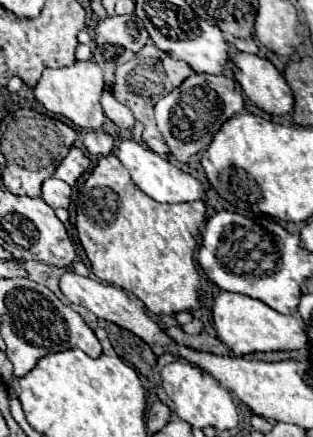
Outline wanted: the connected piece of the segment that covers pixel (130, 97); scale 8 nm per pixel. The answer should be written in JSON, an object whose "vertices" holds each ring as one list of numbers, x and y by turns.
{"vertices":[[147,43,135,57,135,67,131,63,125,63,121,67,117,67,115,71,115,85,111,89,113,97,123,103,125,107,129,107,135,115,137,121,143,123,143,141,147,143,147,147,155,153,161,153,165,155,167,153,167,147,165,147,165,141,161,139,161,133,157,131,157,125,155,125,155,117,153,117,153,105,157,103,157,97,163,97,167,95,169,91,173,91,175,87,179,87,191,73,189,65,187,63,181,63,177,59,169,59,169,55,161,55,161,51,157,51,151,43]]}

